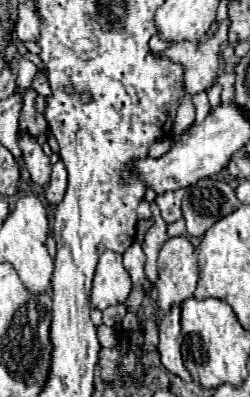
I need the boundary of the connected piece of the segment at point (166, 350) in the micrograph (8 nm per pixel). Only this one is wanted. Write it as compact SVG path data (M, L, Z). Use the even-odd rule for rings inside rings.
M174 305L168 313L164 313L160 317L158 323L158 331L160 331L160 343L158 343L158 351L162 357L164 367L178 375L184 381L192 381L190 373L186 371L182 359L180 359L180 343L182 343L182 333L180 333L180 305Z

